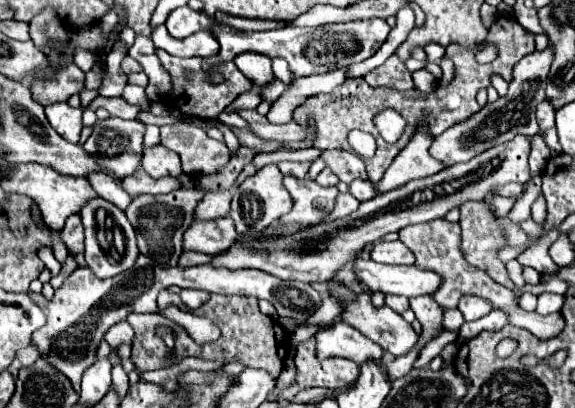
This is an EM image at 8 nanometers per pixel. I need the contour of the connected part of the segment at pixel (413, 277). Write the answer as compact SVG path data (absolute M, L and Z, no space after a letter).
M356 258L356 274L374 292L412 296L432 296L440 288L440 274L418 266L390 266Z

